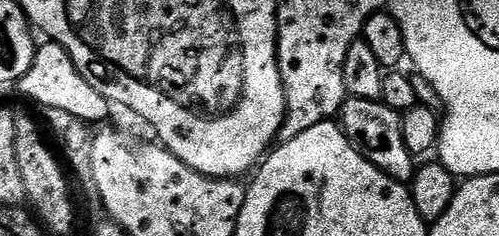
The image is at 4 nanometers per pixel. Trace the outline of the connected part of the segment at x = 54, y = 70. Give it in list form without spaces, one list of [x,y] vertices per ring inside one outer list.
[[[51,40],[45,41],[37,49],[34,64],[30,72],[26,72],[26,76],[20,78],[18,89],[30,101],[37,102],[37,107],[62,108],[62,112],[70,112],[70,116],[78,116],[78,120],[89,124],[100,124],[96,122],[102,121],[110,109],[110,103],[102,96],[102,92],[98,92],[94,84],[89,84],[86,76],[82,76],[82,72],[78,72],[66,48],[62,48]]]

